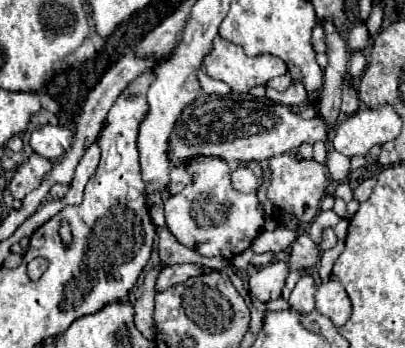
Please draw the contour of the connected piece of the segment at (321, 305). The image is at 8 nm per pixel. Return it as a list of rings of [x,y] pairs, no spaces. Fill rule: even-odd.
[[[328,279],[320,283],[316,291],[316,311],[332,319],[336,327],[342,327],[352,315],[352,303],[338,279]]]

